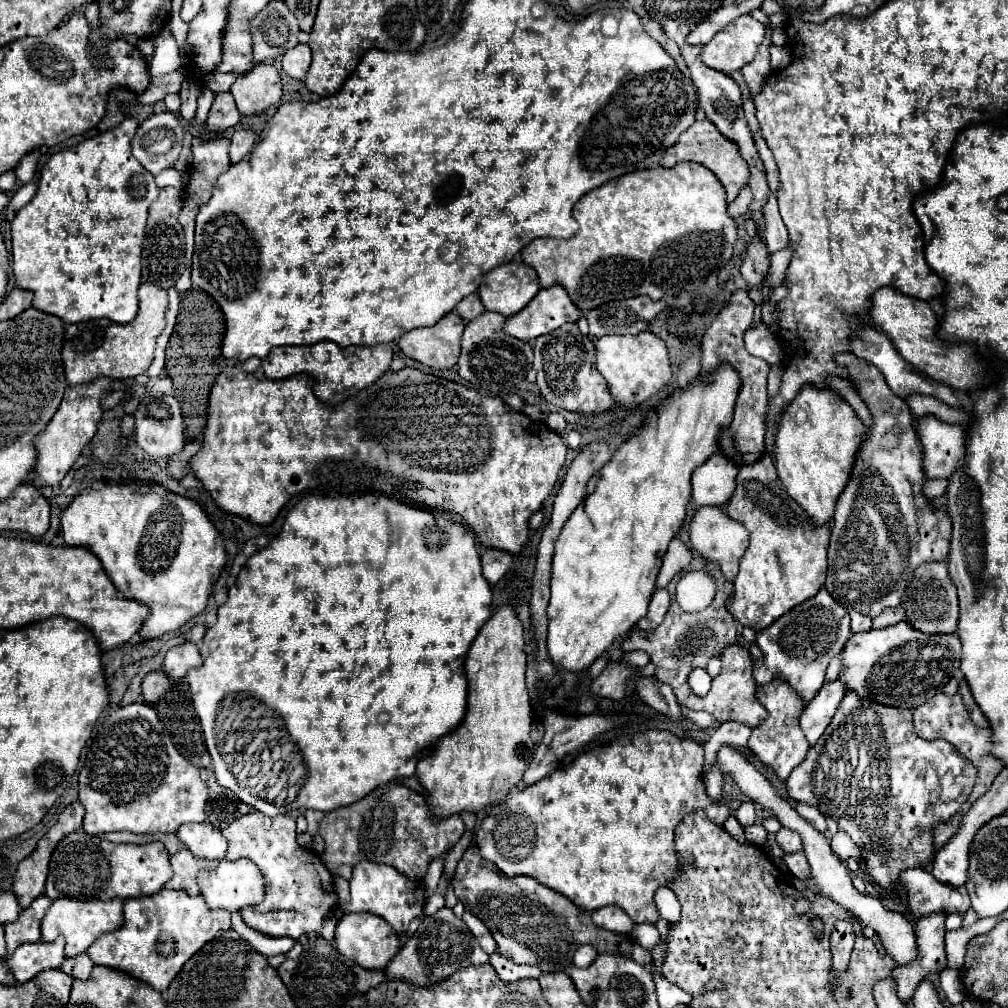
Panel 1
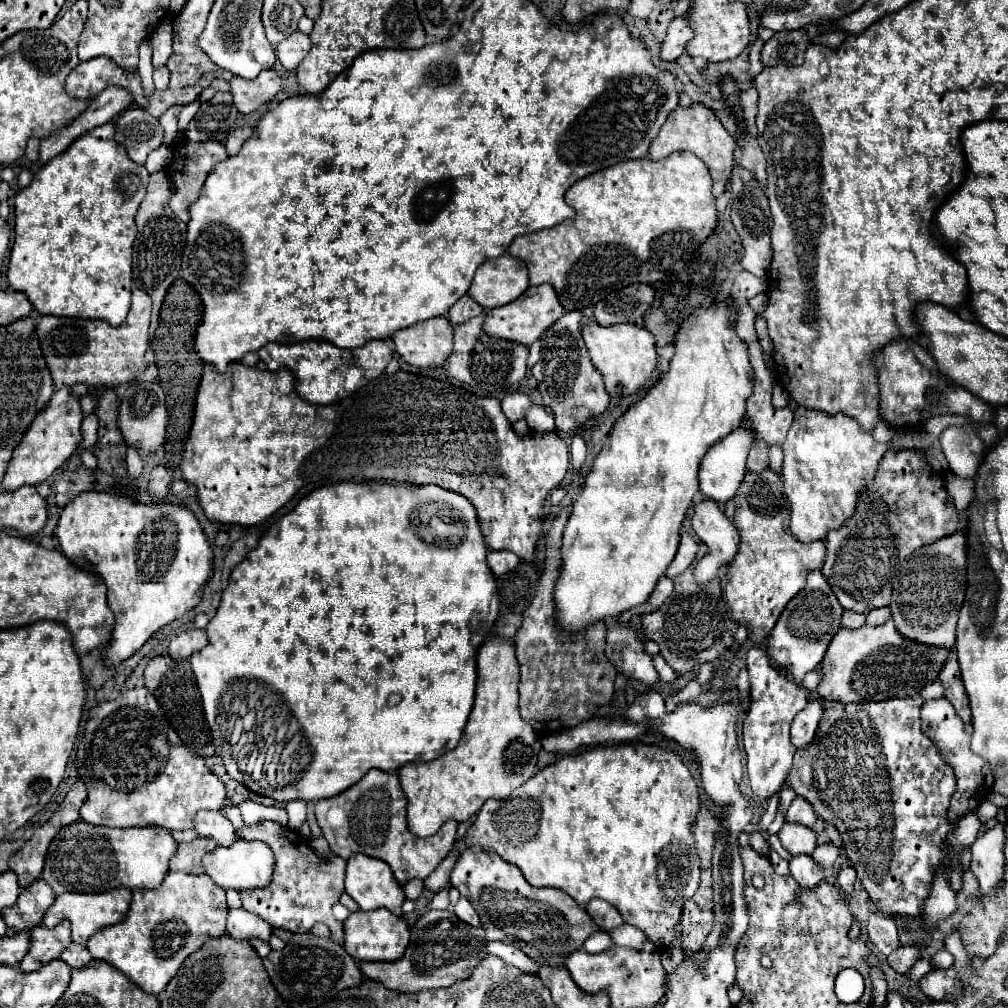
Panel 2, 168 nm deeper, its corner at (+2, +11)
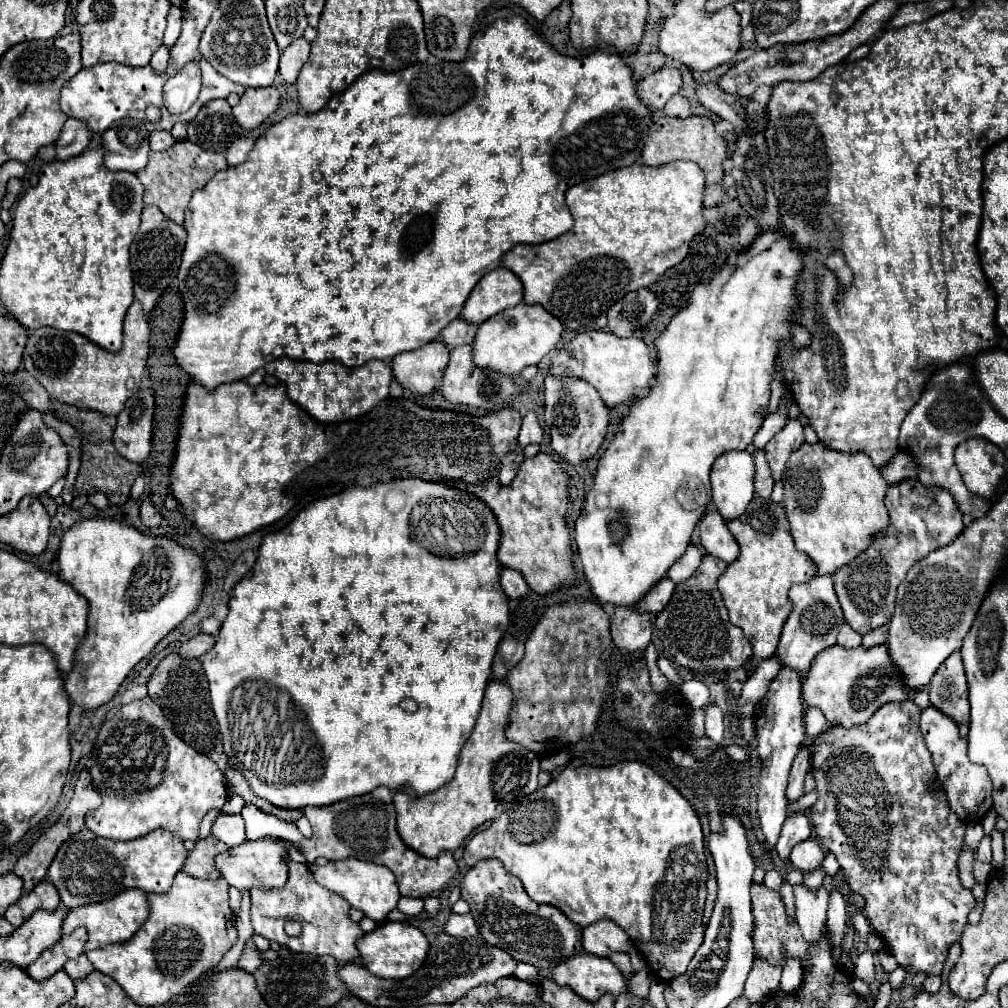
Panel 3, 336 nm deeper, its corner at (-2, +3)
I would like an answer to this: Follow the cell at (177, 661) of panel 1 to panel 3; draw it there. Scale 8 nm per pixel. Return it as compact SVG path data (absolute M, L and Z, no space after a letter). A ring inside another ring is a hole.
M198 633L196 637L192 637L190 641L186 641L182 647L180 647L180 655L186 657L186 659L194 659L194 657L202 657L206 651L212 649L212 645L216 643L216 637L212 635L206 635L206 633Z

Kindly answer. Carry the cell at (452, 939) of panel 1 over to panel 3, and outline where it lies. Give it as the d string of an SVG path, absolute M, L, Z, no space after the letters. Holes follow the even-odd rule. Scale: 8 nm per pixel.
M440 933L430 947L426 963L410 979L402 979L402 981L380 979L368 973L368 969L364 969L362 965L348 963L340 967L340 981L344 981L346 989L352 995L360 997L368 1005L416 1007L426 1003L452 1003L482 983L494 983L502 977L512 977L514 975L512 969L516 969L516 961L506 951L494 945L488 945L480 935L462 939L462 937L448 937L446 933Z

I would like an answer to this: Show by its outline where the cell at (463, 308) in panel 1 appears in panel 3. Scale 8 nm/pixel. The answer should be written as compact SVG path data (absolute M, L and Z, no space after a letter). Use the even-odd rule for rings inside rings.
M458 319L458 321L452 321L444 331L442 331L442 341L446 347L454 349L458 345L468 345L474 341L474 335L476 335L476 325L470 325L466 323L464 319Z

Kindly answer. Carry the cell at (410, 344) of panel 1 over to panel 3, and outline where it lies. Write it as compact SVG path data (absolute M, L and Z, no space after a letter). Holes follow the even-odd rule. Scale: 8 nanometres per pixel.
M432 341L422 349L400 353L390 361L394 379L402 389L428 395L436 389L448 365L450 349L440 341Z

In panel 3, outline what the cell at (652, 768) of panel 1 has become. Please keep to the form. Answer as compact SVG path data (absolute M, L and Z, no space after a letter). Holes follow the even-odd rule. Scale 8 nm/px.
M622 761L622 763L612 765L612 767L582 765L582 767L576 767L576 769L574 767L562 769L562 773L554 781L550 781L546 787L538 789L536 793L528 795L522 803L518 803L510 811L502 813L496 821L492 821L492 825L486 831L476 833L468 841L468 845L464 849L464 861L466 861L466 865L474 867L482 859L498 859L510 875L514 875L514 877L518 877L522 881L522 887L530 895L532 901L558 907L570 921L574 921L582 929L588 927L588 925L592 925L592 923L596 923L596 921L600 921L600 919L612 919L616 925L620 925L628 933L628 937L632 939L632 943L638 949L638 953L642 957L646 957L644 961L648 963L650 973L656 979L660 979L660 981L670 981L670 979L678 977L680 973L684 973L686 967L688 967L688 963L692 961L696 949L704 941L704 929L706 929L706 925L702 921L702 915L704 915L704 901L706 901L708 865L706 865L706 857L704 857L704 841L702 841L700 821L698 821L694 809L690 807L690 803L666 779L662 779L658 773L654 773L644 763Z

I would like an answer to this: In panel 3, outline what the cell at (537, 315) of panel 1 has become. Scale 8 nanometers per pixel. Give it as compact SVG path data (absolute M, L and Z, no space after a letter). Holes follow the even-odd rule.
M520 303L512 309L504 309L498 315L486 319L478 325L474 343L472 343L472 359L478 369L492 369L504 375L518 375L524 367L538 365L560 341L562 323L552 317L540 305Z

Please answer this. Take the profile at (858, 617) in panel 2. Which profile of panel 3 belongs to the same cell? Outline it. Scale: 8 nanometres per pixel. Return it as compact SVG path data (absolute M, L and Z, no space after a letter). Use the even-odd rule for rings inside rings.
M844 623L842 627L840 627L840 633L838 633L838 643L842 645L842 647L858 647L860 645L860 641L862 641L862 635L860 633L856 633L848 623Z

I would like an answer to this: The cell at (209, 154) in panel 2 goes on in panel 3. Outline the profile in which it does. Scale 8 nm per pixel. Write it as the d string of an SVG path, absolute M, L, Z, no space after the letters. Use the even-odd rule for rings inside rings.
M178 141L172 145L172 149L164 149L160 153L150 151L148 165L140 173L136 173L136 177L144 185L144 203L156 205L166 217L182 225L184 211L186 211L186 205L190 203L192 193L200 189L204 183L208 183L216 171L222 171L226 167L228 163L222 153L204 151L190 141Z

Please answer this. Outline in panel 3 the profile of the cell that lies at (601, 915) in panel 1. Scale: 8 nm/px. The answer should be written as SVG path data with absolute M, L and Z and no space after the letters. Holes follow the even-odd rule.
M600 919L590 927L586 927L582 933L582 945L586 953L598 955L598 957L608 957L610 953L616 953L616 951L628 953L632 947L624 929L616 927L616 923L610 919Z

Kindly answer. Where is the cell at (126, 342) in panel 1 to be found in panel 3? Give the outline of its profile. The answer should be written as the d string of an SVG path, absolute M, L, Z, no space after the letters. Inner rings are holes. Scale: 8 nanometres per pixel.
M134 301L124 319L124 343L118 353L96 349L86 337L70 331L60 331L54 327L40 327L36 331L28 331L28 341L24 349L22 367L38 379L38 383L50 393L50 397L76 405L78 409L92 409L104 415L118 415L132 391L136 393L140 387L142 373L146 371L148 359L148 337L150 329L144 319L142 307Z

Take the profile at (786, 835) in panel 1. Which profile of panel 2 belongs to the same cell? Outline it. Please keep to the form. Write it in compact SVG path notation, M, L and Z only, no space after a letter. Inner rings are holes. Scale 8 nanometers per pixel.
M784 823L784 827L778 833L784 849L790 855L800 855L800 853L812 853L816 847L816 835L810 827L804 825L792 825Z

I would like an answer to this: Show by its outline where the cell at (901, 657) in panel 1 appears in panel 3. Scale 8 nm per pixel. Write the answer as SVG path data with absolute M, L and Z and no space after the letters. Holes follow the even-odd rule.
M834 645L832 649L824 649L824 653L820 653L820 657L816 657L816 661L812 661L812 669L806 673L806 679L802 685L804 703L810 707L818 707L824 713L828 723L842 725L842 727L854 727L854 725L866 723L882 705L886 705L890 701L904 701L912 693L916 693L916 691L908 691L902 685L900 673L892 665L886 645L878 645L872 649L860 649L860 647L844 649L840 645Z

